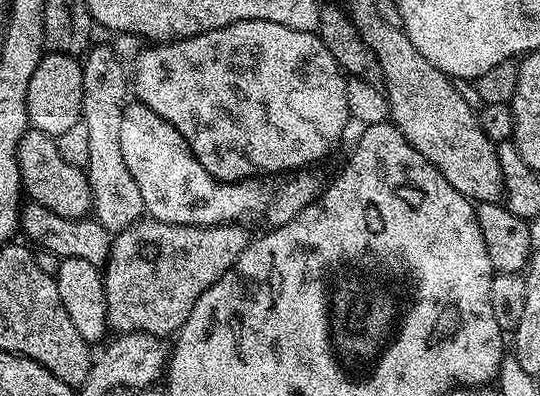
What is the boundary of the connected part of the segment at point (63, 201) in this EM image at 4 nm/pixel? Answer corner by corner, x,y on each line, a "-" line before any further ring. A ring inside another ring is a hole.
32,128
26,130
17,145
17,163
22,191
32,201
50,209
57,216
67,218
84,218
92,211
93,193
89,187
89,177
82,167
67,164
67,160
59,156
57,139
50,134

